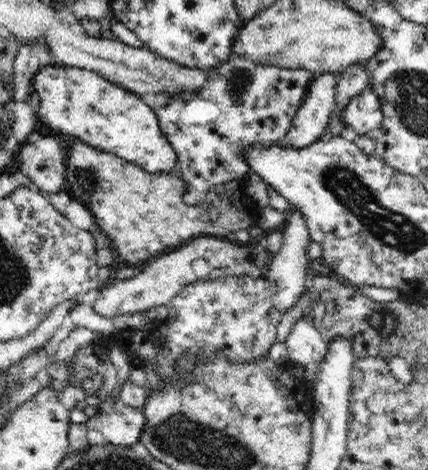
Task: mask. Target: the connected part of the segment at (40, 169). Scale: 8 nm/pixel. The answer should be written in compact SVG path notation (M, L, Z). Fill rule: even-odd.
M42 137L34 144L20 146L17 155L42 193L66 189L66 148L58 139Z

